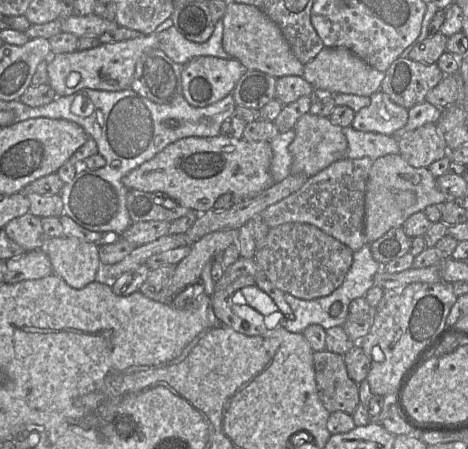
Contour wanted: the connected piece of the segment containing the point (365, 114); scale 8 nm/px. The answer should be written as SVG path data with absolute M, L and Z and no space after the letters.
M379 90L370 97L370 104L355 113L352 126L363 132L393 136L408 120L408 109L394 103Z

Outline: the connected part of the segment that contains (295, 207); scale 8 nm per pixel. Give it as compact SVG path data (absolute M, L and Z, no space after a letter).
M369 157L339 159L318 174L309 177L298 191L267 207L260 216L269 228L291 222L314 225L356 252L367 245L365 195L373 162Z

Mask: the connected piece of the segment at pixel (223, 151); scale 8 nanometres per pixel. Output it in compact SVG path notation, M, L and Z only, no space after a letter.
M227 135L215 137L186 137L169 144L152 159L144 162L122 178L129 190L163 193L180 205L202 214L213 208L215 201L223 194L233 194L236 201L252 198L273 184L270 173L272 148L268 141L249 142Z

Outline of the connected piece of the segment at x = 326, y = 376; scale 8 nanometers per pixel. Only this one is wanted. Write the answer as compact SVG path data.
M327 350L315 351L313 354L313 362L317 391L324 407L330 413L343 411L352 415L360 403L359 389L358 384L348 375L343 356Z

